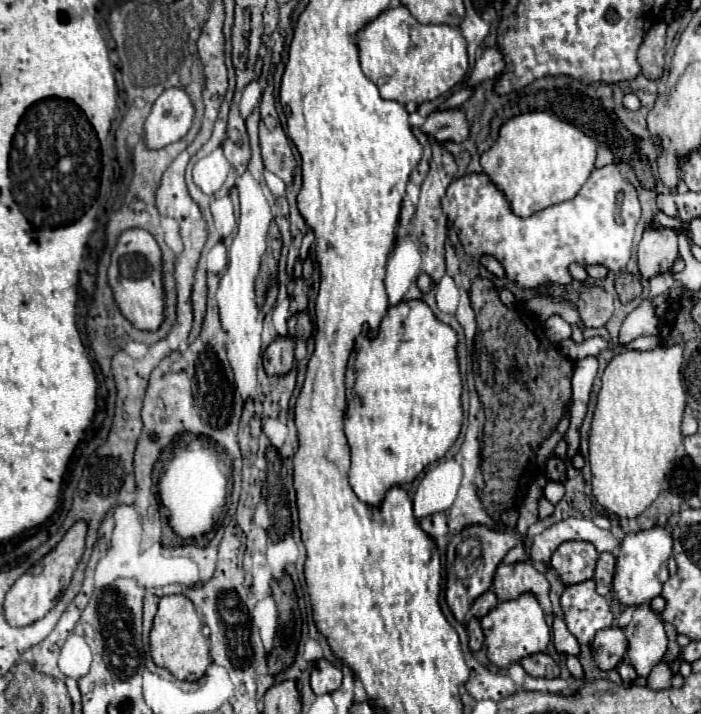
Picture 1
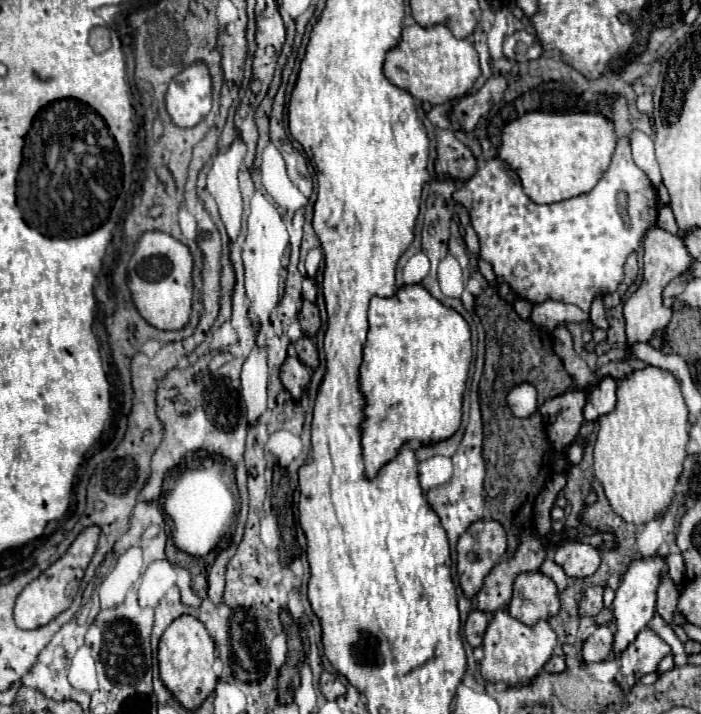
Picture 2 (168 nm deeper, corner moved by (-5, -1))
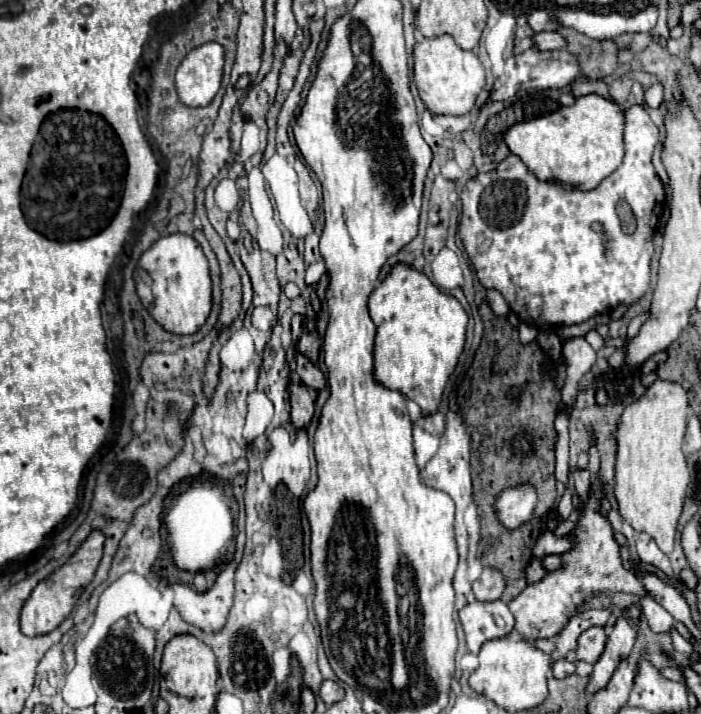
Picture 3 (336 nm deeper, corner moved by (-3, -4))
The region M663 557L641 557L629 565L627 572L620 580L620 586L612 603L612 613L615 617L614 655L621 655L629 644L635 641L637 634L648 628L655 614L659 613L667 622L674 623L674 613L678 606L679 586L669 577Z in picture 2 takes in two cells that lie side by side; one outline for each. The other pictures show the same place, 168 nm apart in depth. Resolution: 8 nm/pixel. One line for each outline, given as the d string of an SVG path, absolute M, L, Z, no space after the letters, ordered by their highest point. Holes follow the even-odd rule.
M641 557L629 565L627 572L620 580L620 586L612 603L612 613L615 617L614 626L614 655L621 655L629 644L635 641L637 634L648 628L656 612L657 590L661 573L666 571L666 560L663 557Z
M667 570L661 573L657 590L656 612L667 622L674 623L678 606L679 586L669 577Z

